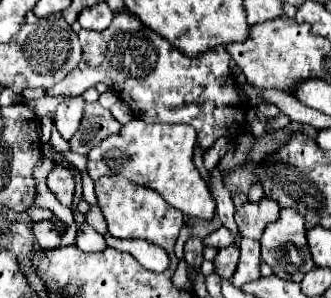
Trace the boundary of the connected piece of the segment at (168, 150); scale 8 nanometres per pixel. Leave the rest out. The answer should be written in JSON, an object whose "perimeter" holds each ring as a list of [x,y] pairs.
{"perimeter":[[[138,118],[124,124],[118,134],[104,138],[88,154],[88,174],[92,180],[102,174],[122,174],[136,184],[146,184],[186,216],[210,220],[216,212],[210,188],[194,166],[196,130],[190,124],[146,124]]]}

